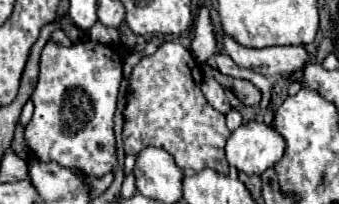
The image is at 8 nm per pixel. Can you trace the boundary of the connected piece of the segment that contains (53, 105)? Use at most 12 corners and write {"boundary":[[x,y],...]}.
{"boundary":[[49,40],[25,144],[103,176],[117,164],[121,54]]}

